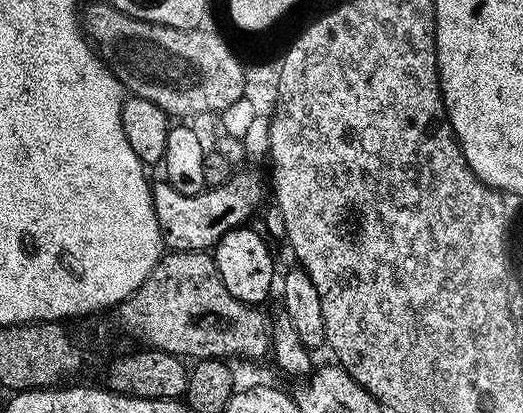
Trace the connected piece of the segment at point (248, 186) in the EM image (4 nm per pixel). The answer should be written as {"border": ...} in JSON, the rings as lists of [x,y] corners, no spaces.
{"border":[[[234,174],[222,187],[211,187],[198,195],[184,195],[168,182],[152,188],[153,208],[161,230],[161,242],[169,251],[209,251],[232,227],[248,224],[261,203],[261,183],[253,175]]]}

